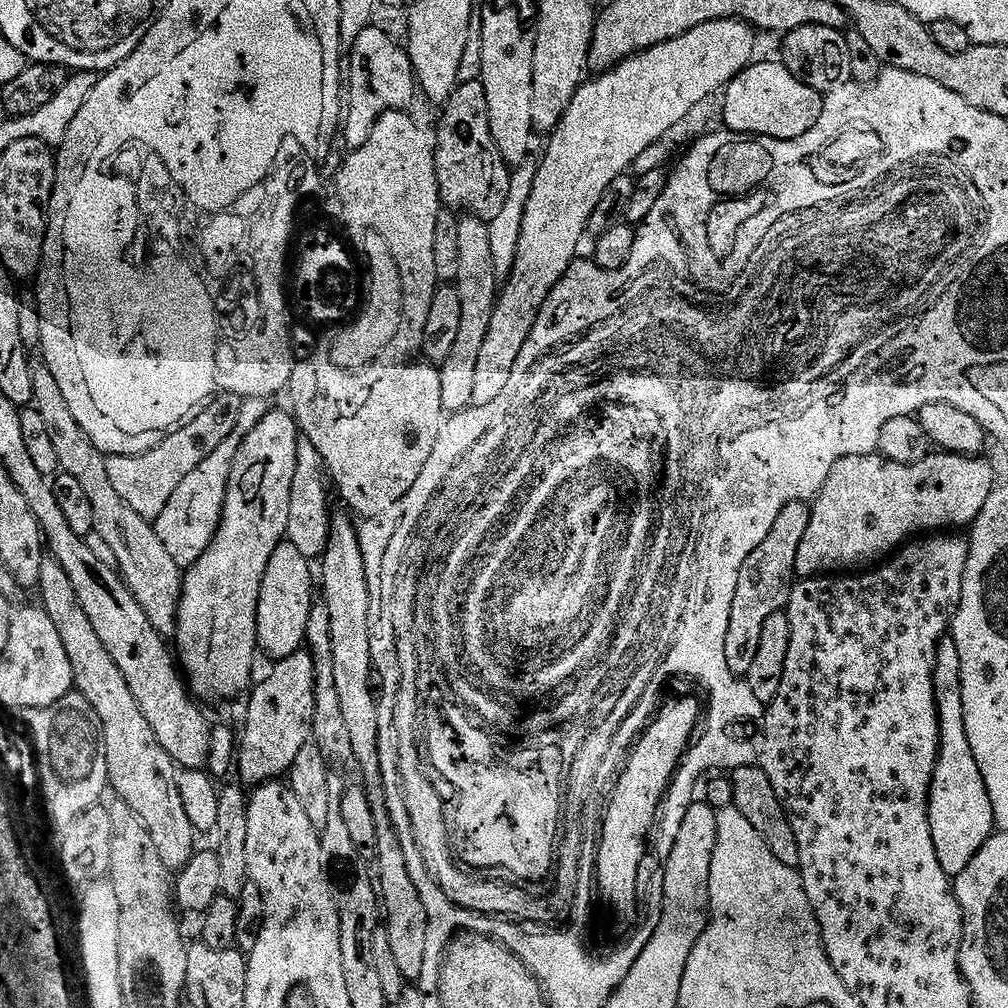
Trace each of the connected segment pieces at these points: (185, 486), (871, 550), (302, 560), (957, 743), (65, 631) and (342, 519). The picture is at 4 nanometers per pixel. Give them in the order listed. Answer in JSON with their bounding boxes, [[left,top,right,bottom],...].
[[154,442,231,570],[797,450,998,577],[258,542,314,661],[928,638,996,878],[39,558,198,869],[318,515,428,981]]

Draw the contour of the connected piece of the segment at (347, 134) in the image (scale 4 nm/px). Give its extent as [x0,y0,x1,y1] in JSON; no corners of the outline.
[342,26,418,149]

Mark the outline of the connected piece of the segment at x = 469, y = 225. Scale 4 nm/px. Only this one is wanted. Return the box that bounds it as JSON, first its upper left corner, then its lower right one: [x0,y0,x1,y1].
[438,214,502,414]

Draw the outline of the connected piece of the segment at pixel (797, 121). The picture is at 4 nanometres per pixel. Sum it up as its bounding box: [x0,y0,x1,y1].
[723,60,824,140]

